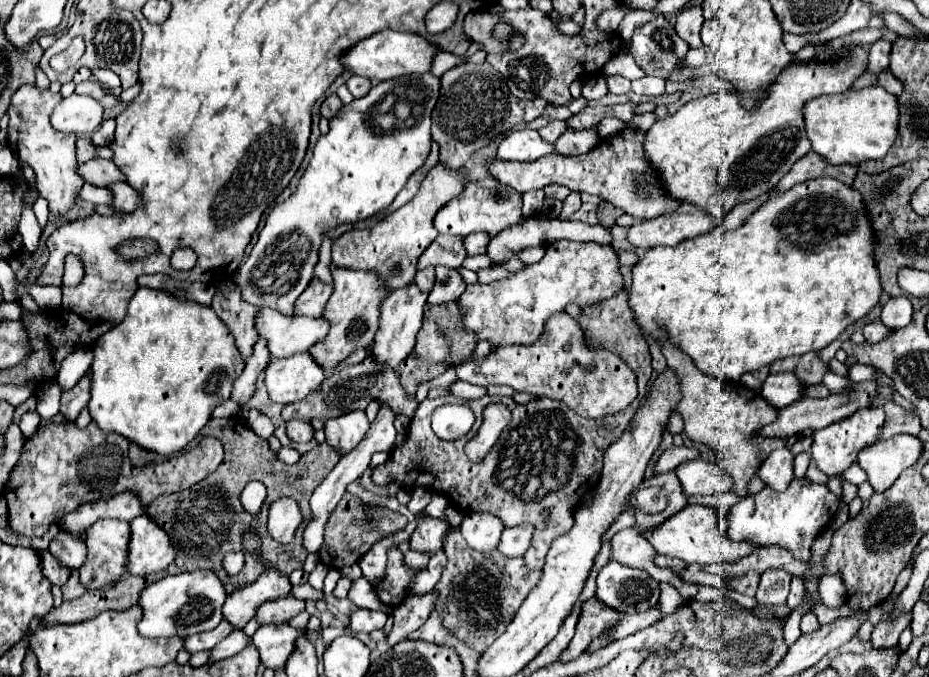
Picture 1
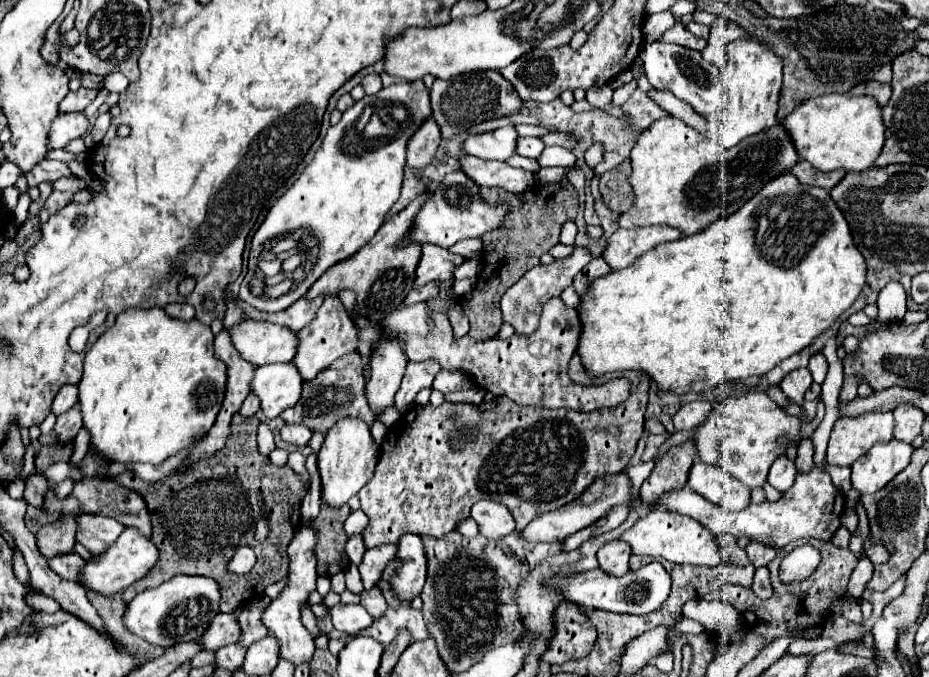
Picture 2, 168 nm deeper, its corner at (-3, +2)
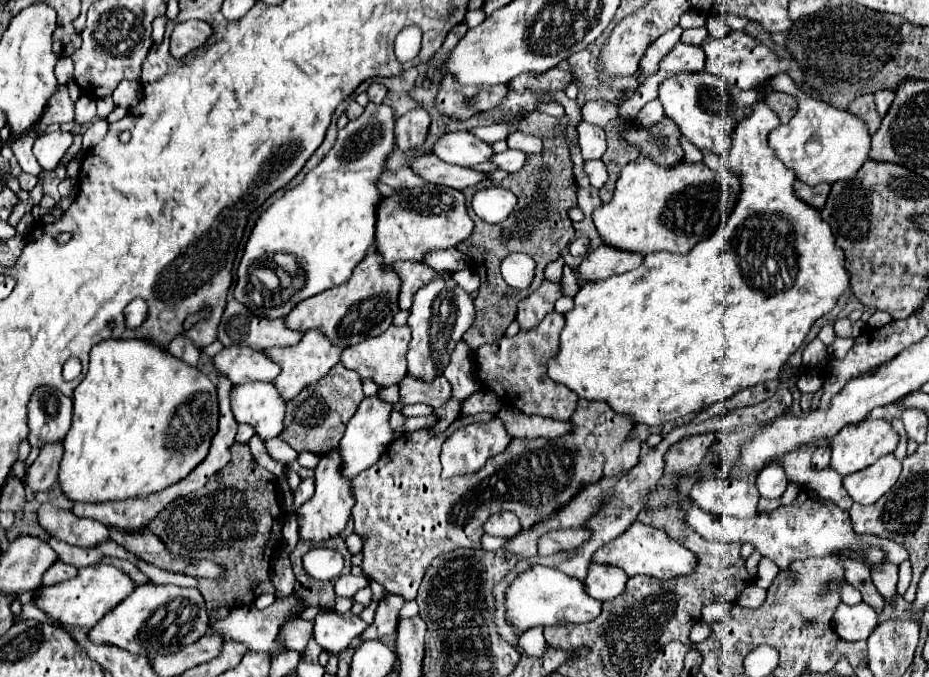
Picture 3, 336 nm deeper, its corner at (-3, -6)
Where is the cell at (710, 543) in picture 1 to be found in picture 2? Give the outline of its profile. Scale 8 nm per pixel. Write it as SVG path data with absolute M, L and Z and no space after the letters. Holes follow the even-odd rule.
M651 509L645 517L639 519L629 531L621 535L627 541L635 555L649 555L649 557L663 557L671 563L679 565L719 565L721 563L721 547L717 545L715 537L695 519L689 515L681 515L677 511L665 509Z

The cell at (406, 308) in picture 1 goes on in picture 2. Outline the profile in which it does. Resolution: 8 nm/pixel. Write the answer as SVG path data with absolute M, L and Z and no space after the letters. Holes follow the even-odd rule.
M395 337L381 339L377 345L375 355L371 355L371 381L367 383L367 399L373 409L373 413L393 405L393 395L397 393L397 387L401 385L405 367L407 367L407 355L403 351L403 343Z

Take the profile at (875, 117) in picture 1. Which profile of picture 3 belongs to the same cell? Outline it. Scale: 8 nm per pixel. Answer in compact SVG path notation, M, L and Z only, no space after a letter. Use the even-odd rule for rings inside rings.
M785 73L771 79L771 84L775 91L799 99L797 115L787 125L779 125L777 129L773 129L767 137L769 147L775 151L777 159L781 159L787 169L795 171L797 179L807 185L835 183L853 177L861 169L861 163L865 163L865 159L869 157L871 137L865 123L861 123L861 119L857 119L849 111L841 111L823 101L809 99Z

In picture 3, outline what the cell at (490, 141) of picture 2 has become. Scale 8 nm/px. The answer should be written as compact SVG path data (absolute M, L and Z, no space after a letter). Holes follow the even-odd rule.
M453 131L453 133L441 135L435 141L433 153L445 163L469 167L469 165L489 161L489 155L493 151L487 143L483 143L481 139L477 139L467 131Z

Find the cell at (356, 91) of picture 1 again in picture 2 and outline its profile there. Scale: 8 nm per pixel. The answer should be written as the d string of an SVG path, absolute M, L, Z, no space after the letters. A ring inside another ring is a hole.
M371 73L371 75L365 75L363 81L361 81L361 87L365 89L365 95L373 95L381 89L381 77L377 73Z

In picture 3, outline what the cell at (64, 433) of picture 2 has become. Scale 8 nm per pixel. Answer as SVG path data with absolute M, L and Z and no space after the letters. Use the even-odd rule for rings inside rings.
M55 443L53 447L43 447L35 463L27 471L27 485L31 491L47 491L57 481L57 467L61 461L61 443Z

